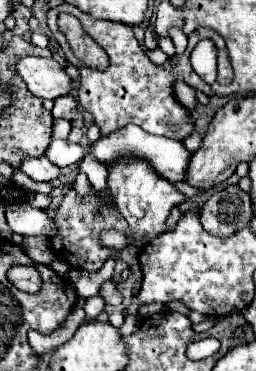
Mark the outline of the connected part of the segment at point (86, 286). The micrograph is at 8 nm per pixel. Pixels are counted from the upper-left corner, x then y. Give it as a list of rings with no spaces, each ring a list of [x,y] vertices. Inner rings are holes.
[[[110,258],[110,260],[102,266],[102,270],[98,270],[96,274],[88,274],[88,272],[84,272],[84,270],[78,270],[78,268],[72,270],[72,272],[70,272],[70,280],[72,280],[78,296],[82,296],[84,300],[90,298],[90,296],[96,296],[100,284],[112,276],[114,264],[116,264],[116,260]]]

